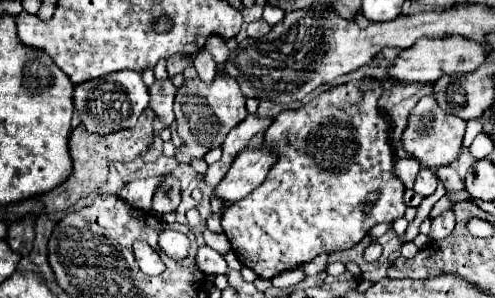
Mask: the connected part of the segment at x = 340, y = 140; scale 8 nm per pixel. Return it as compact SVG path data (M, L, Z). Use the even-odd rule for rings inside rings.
M363 77L359 81L331 87L311 99L305 107L285 109L275 117L263 137L263 147L271 149L277 157L273 169L261 187L243 201L227 207L221 217L223 231L237 259L245 267L253 269L263 279L271 279L287 269L295 269L301 263L311 261L319 253L351 249L373 225L393 225L395 219L405 215L405 187L393 173L395 153L389 143L391 121L377 107L381 93L383 85L379 79ZM371 193L375 193L377 199L373 203L365 203Z

